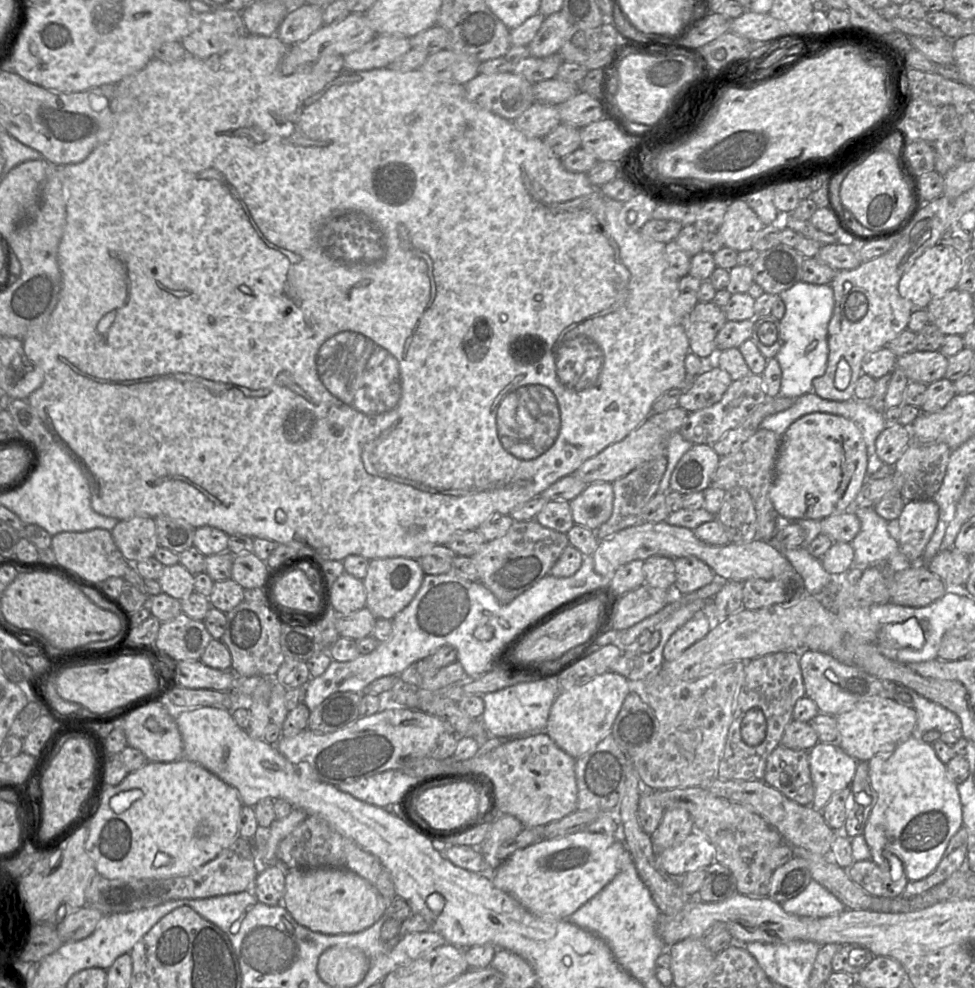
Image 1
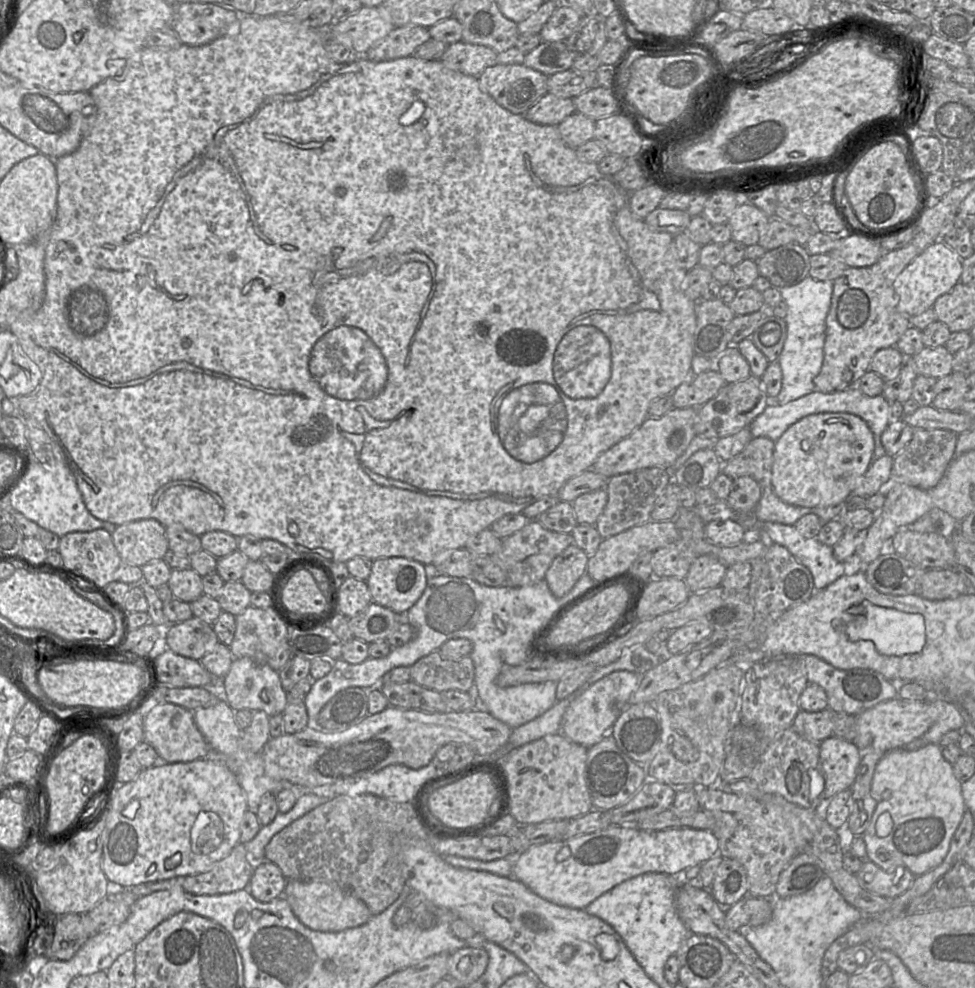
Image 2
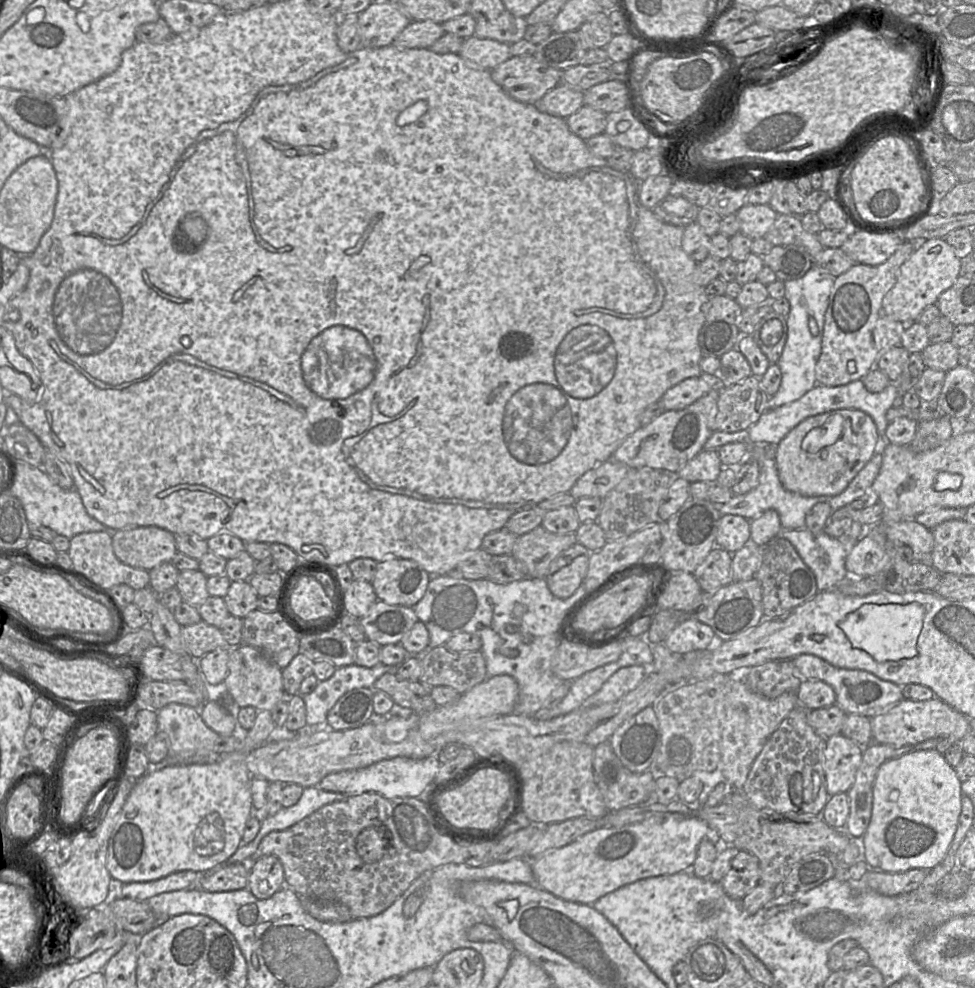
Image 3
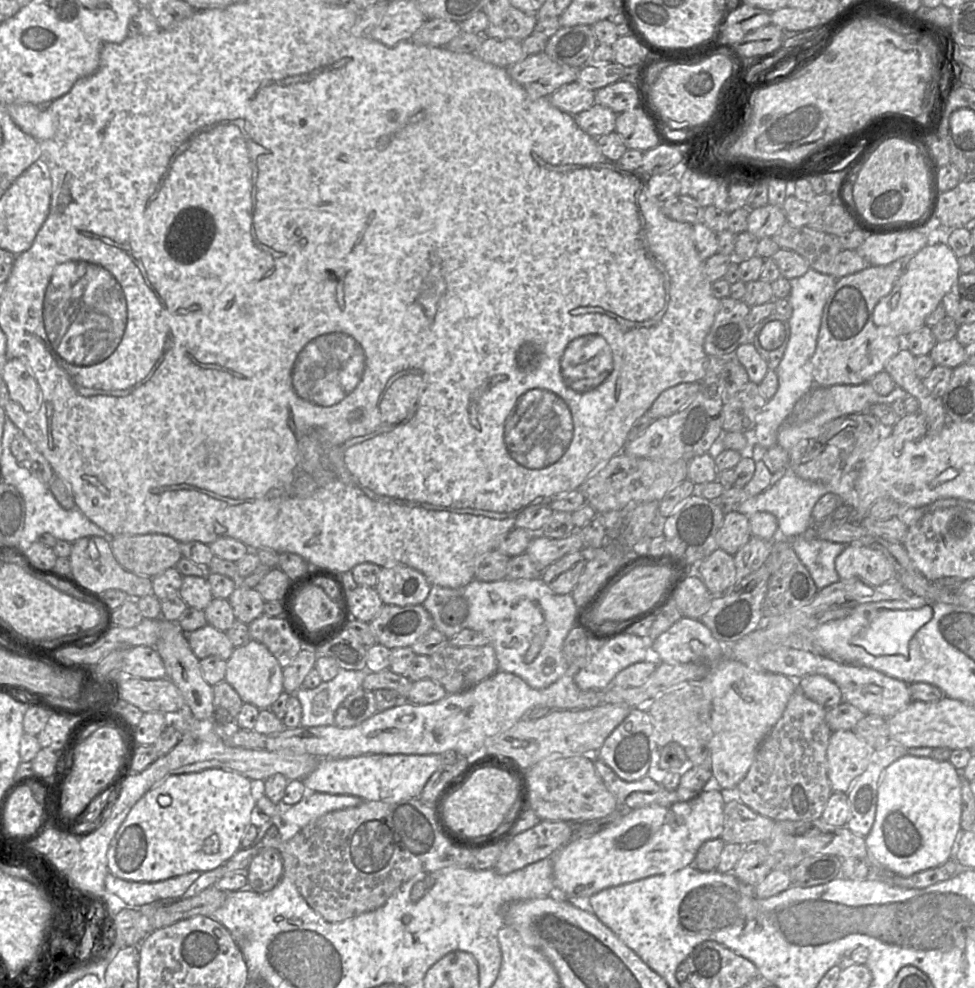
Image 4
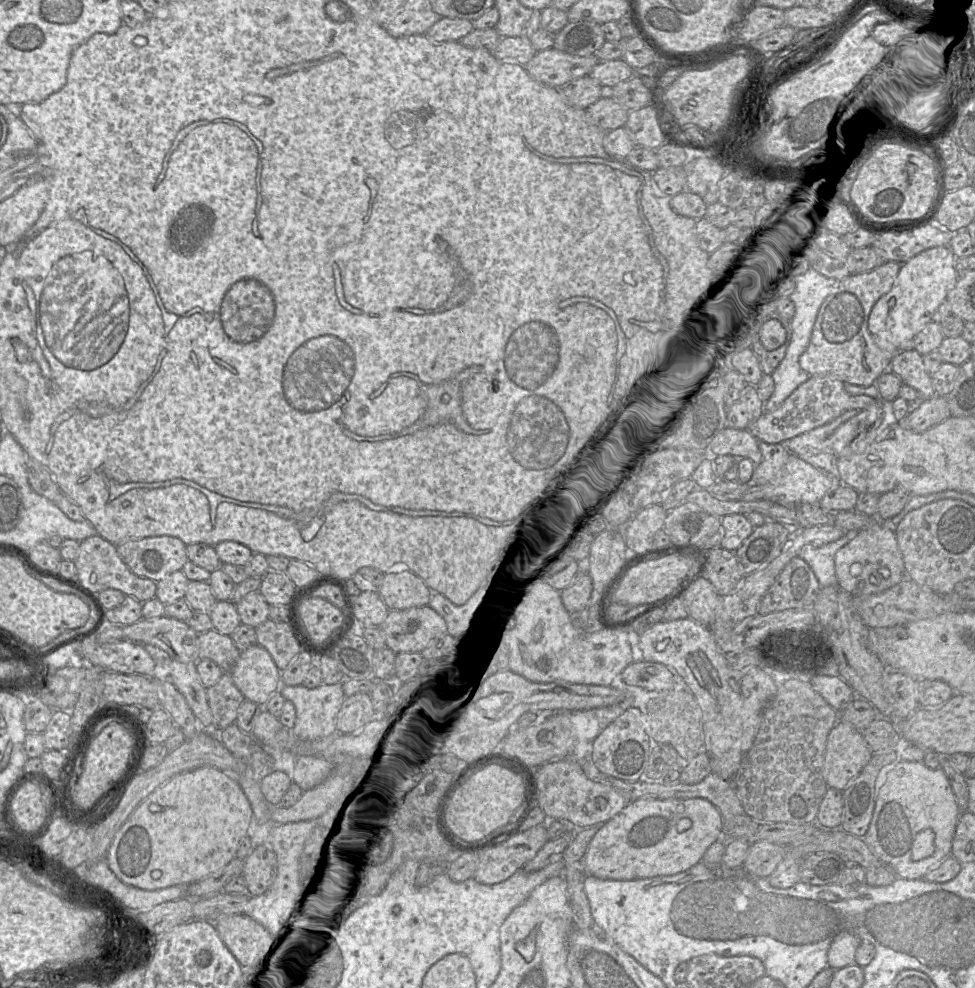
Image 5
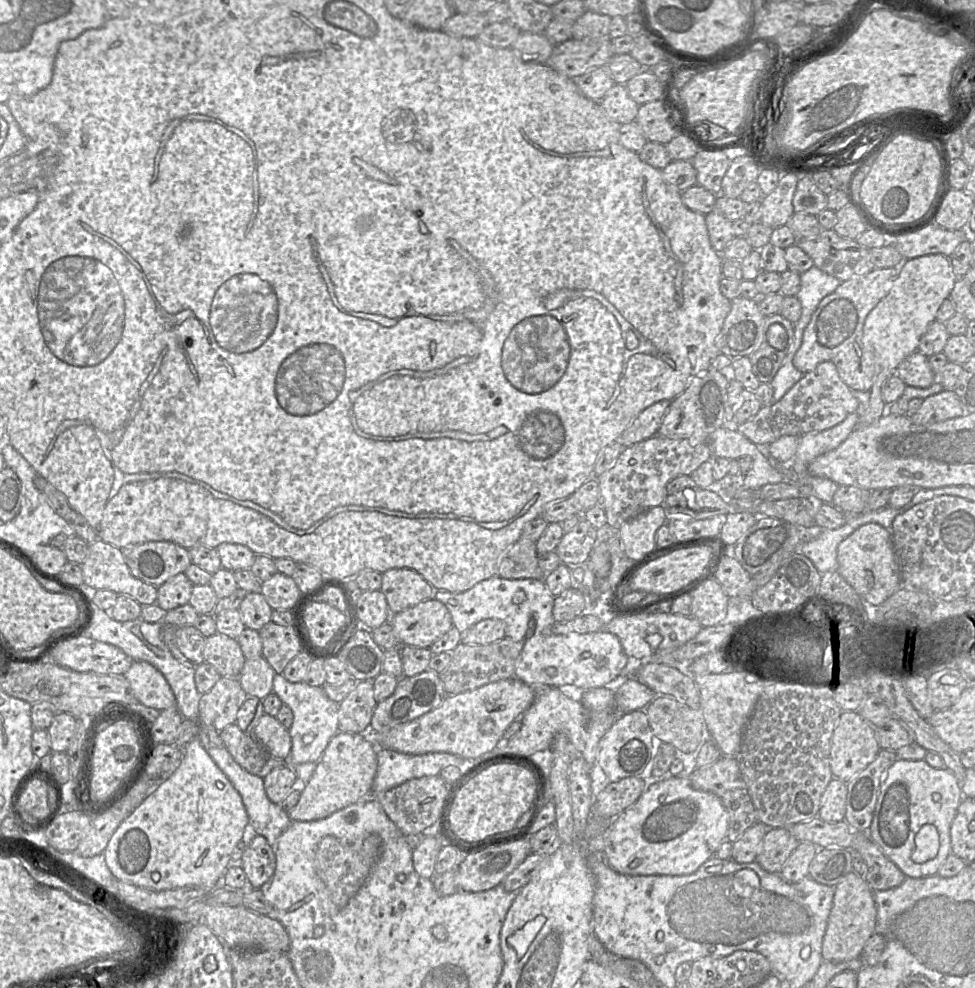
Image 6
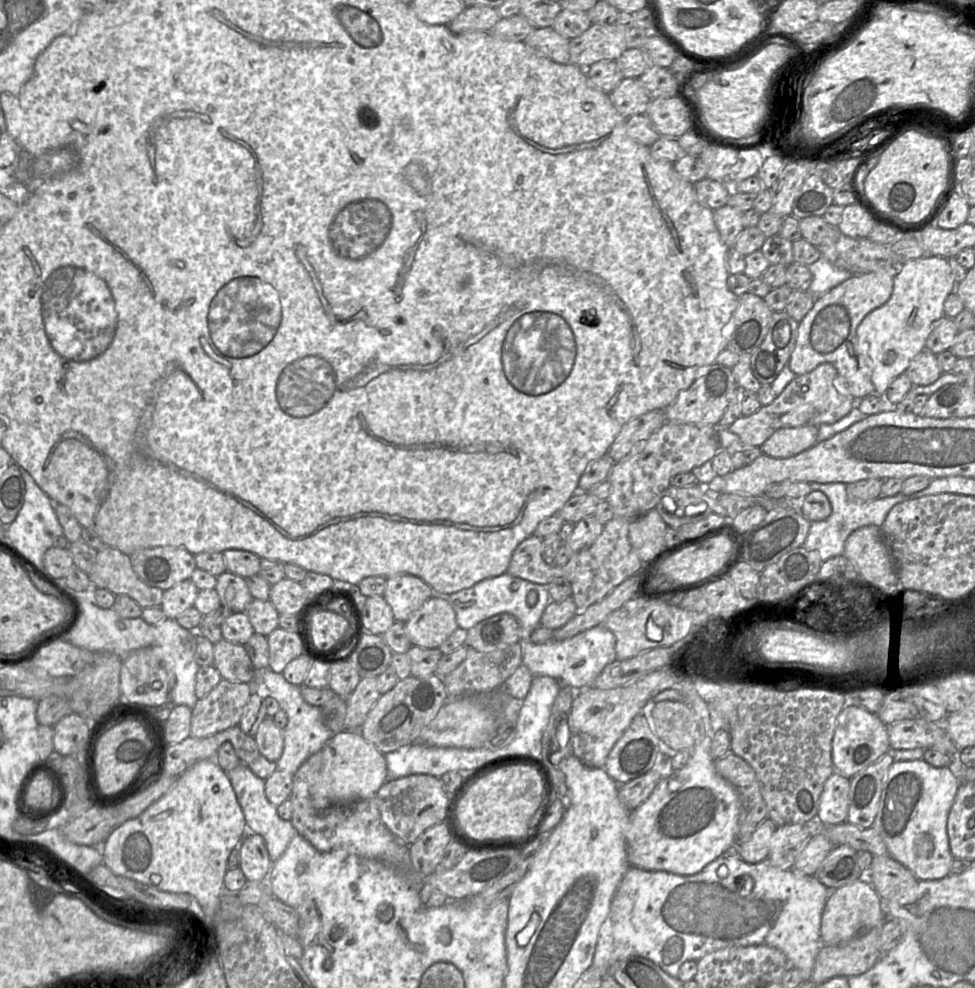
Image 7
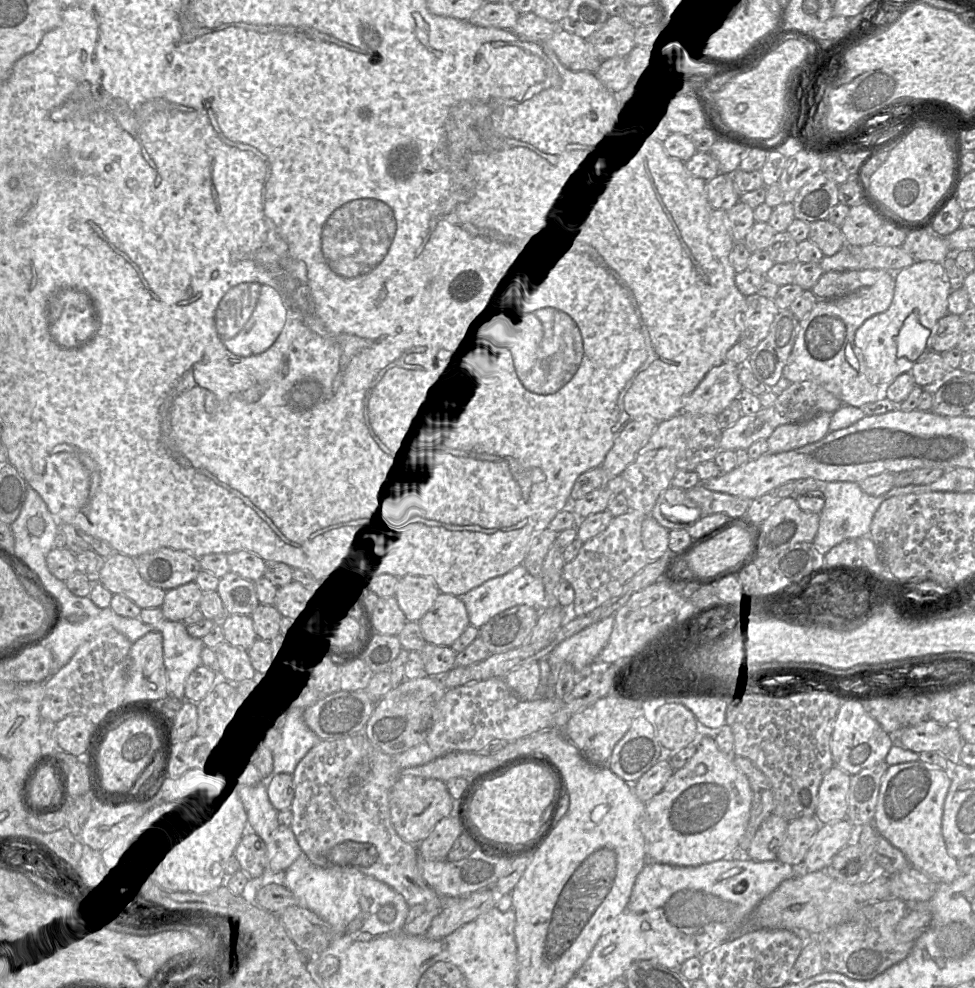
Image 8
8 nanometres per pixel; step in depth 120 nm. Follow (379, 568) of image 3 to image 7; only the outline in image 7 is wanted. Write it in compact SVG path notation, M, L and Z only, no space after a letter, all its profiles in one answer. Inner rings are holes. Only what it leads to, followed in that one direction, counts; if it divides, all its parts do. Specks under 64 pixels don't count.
M411 574L388 577L383 594L392 609L395 621L401 623L405 623L432 596L433 589Z

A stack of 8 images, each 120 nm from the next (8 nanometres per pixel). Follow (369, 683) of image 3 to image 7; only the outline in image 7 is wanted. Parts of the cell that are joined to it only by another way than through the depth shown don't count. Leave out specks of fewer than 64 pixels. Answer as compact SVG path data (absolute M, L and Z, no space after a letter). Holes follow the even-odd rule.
M270 668L255 669L258 681L256 690L262 690L277 700L279 706L287 714L287 725L283 729L284 747L281 757L276 761L277 770L294 775L298 768L314 753L321 751L333 733L322 722L320 707L308 704L302 697L300 686L289 683L282 675Z

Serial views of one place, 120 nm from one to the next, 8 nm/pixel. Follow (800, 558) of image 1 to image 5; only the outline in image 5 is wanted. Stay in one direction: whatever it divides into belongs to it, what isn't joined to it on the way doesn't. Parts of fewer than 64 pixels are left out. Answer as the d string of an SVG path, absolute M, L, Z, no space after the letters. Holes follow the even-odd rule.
M848 531L836 541L820 547L804 546L797 554L812 569L820 587L838 585L835 573L834 556L836 552L852 540L858 532Z

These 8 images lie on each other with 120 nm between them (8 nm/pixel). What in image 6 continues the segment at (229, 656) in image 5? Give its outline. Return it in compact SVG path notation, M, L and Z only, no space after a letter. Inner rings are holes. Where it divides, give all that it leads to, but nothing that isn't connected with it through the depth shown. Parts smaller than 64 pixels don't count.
M218 632L205 639L203 659L222 677L237 678L246 661L237 639Z

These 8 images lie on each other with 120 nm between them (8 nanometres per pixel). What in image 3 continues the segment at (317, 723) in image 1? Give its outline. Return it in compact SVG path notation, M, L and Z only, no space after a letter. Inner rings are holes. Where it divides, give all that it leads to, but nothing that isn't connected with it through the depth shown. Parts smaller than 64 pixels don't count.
M373 687L356 688L343 694L328 711L326 726L332 730L348 730L373 717Z

